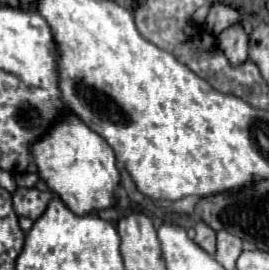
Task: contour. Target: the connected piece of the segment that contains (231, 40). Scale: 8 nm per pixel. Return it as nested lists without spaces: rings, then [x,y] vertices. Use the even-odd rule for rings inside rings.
[[[241,25],[225,29],[217,37],[217,47],[225,53],[225,57],[231,61],[231,65],[243,65],[249,59],[249,39]]]

